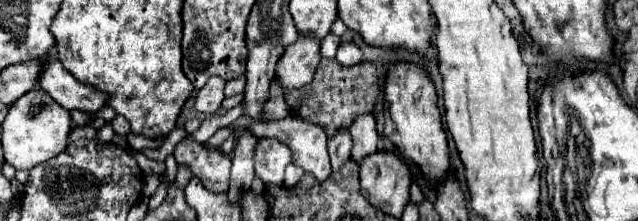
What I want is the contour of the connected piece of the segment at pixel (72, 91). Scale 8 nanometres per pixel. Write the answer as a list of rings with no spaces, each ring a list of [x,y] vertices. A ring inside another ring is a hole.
[[[53,57],[47,59],[39,77],[39,85],[67,111],[77,109],[85,113],[97,113],[107,105],[107,95],[79,83],[69,71],[65,71],[59,59]]]

